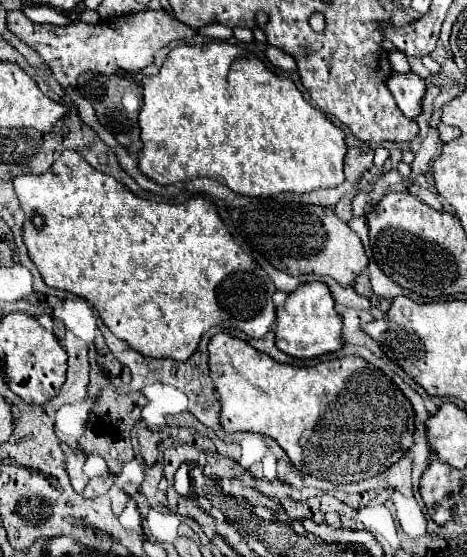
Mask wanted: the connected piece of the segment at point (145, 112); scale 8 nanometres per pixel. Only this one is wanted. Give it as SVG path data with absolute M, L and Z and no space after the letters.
M218 41L202 47L174 47L160 73L142 79L142 95L144 105L138 115L142 149L138 153L138 167L148 179L160 185L210 177L228 185L234 193L268 197L278 193L310 193L344 183L344 131L322 111L314 109L292 79L274 75L260 59L244 55L238 45Z

